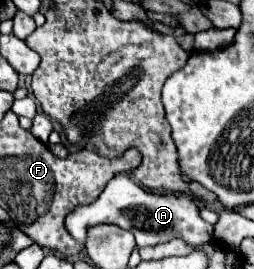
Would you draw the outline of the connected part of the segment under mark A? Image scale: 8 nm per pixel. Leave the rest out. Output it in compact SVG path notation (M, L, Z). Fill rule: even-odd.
M116 174L100 194L98 202L92 202L88 206L78 206L72 214L68 214L68 220L66 220L68 232L78 242L84 242L86 228L92 224L116 224L132 232L138 246L156 246L156 244L164 244L174 238L180 238L184 240L184 244L196 248L196 246L212 244L216 240L214 226L202 220L200 208L196 206L192 196L148 192L142 186L138 186L128 174Z

